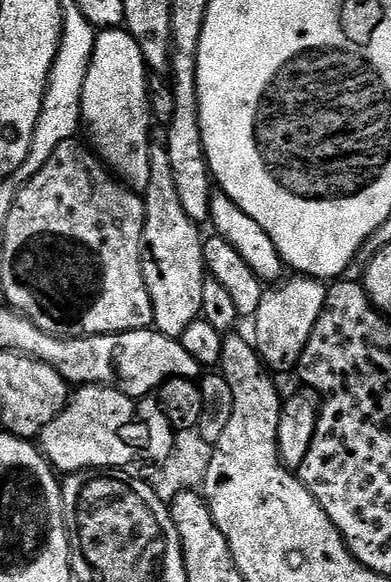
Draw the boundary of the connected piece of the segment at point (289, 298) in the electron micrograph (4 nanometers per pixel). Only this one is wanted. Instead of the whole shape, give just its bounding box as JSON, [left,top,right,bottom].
[254,274,328,374]

